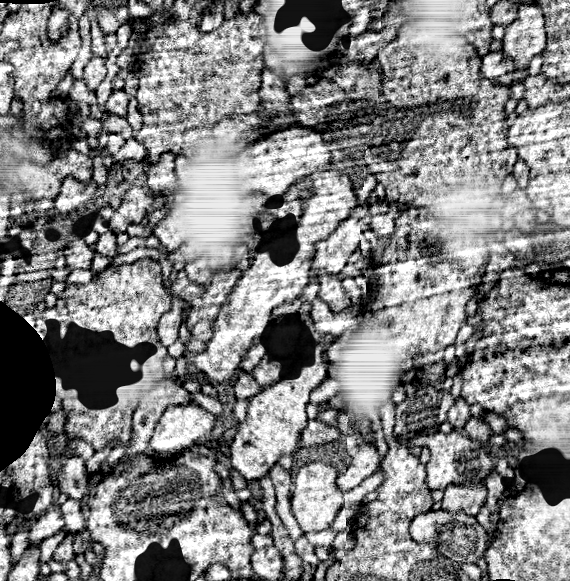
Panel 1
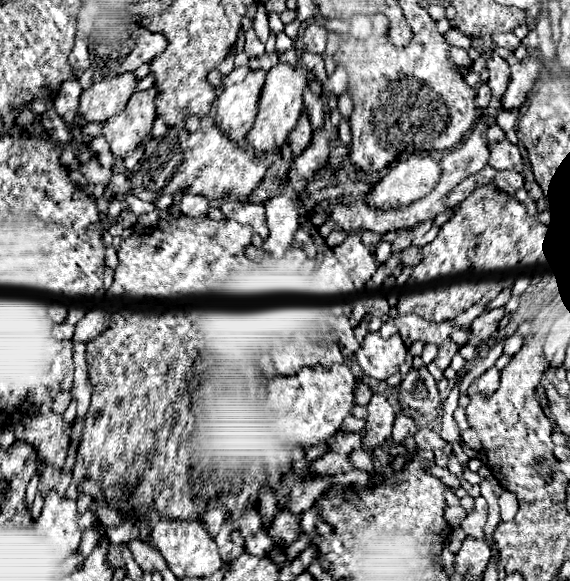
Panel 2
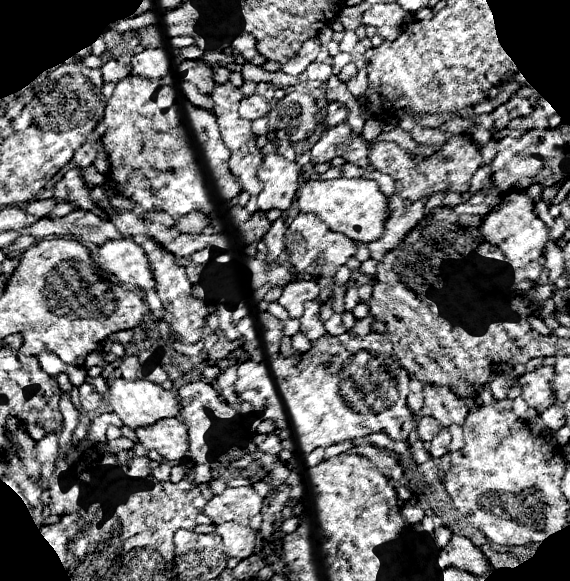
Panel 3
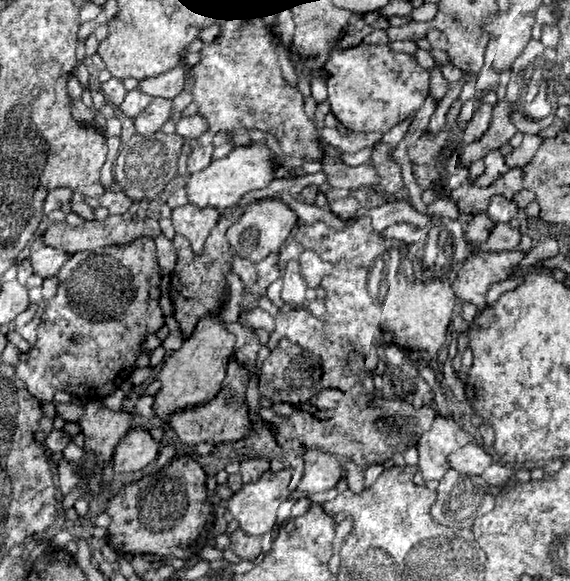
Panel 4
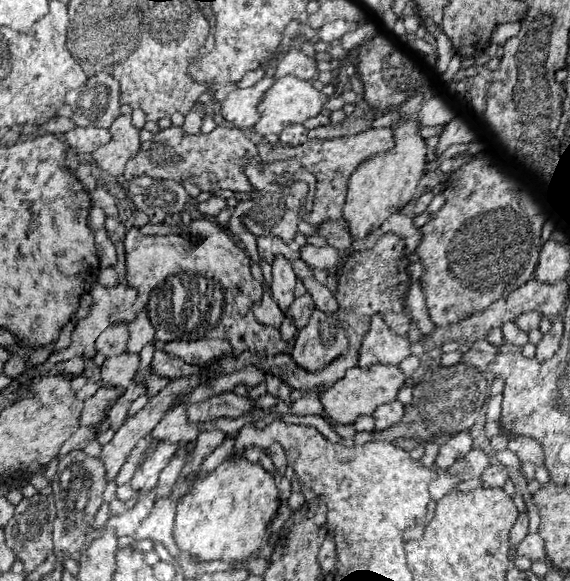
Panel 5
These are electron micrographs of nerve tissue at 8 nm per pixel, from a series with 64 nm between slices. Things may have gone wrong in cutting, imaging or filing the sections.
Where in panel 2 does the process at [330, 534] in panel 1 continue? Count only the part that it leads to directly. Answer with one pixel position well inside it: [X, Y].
[264, 60]

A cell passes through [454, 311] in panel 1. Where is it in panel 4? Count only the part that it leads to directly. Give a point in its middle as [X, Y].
[409, 303]

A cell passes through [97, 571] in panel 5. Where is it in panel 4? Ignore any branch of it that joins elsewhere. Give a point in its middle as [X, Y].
[517, 28]

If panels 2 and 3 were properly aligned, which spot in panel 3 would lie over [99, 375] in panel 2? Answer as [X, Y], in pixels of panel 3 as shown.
[484, 380]

